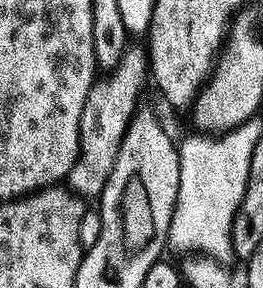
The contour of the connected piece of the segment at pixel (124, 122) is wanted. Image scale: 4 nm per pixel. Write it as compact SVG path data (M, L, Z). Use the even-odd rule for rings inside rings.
M133 50L126 51L125 55L121 57L120 64L112 69L110 76L113 77L103 84L101 84L101 82L94 83L93 87L89 89L89 96L85 99L83 114L81 115L80 160L73 165L73 169L67 177L68 187L72 189L78 197L100 197L102 190L105 188L105 184L109 180L113 164L117 160L117 151L121 149L121 140L125 137L125 129L129 127L129 121L132 120L134 111L138 107L137 95L140 94L141 87L145 84L145 76L147 80L147 60L142 53L141 56L139 53L133 52Z

